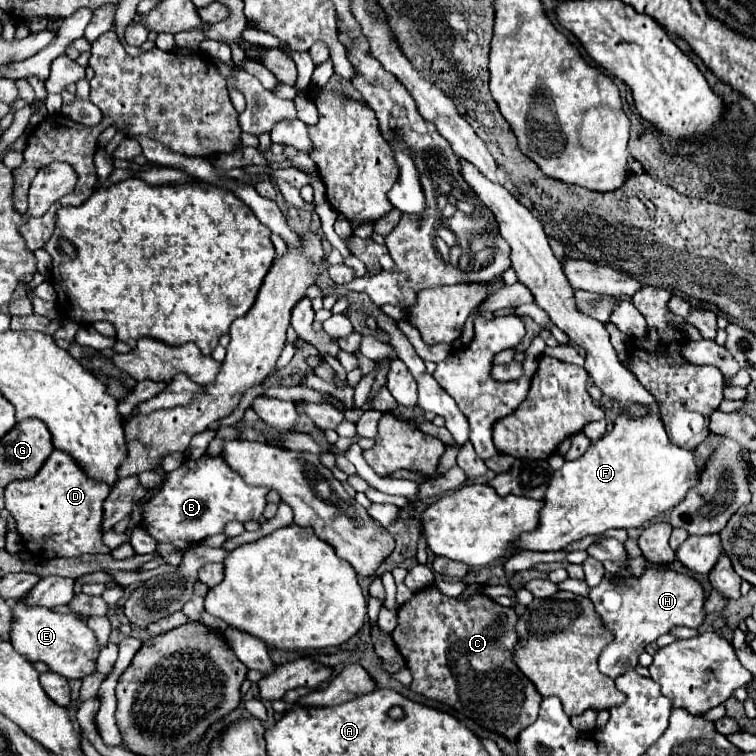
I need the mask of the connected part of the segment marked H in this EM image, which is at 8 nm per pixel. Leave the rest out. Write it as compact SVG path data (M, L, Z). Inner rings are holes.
M649 568L641 578L633 578L627 570L621 570L621 574L617 576L605 574L603 582L589 592L589 600L593 602L597 616L601 618L605 630L613 634L611 644L607 644L599 654L599 670L609 678L617 678L623 672L633 670L645 646L649 642L655 642L661 634L667 634L675 626L699 628L705 620L703 598L705 594L697 580L687 574L677 574L673 570ZM605 592L617 592L621 596L621 606L617 610L611 612L605 608Z

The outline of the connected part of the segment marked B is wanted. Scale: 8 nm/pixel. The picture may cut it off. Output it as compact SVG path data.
M203 454L197 460L185 458L183 464L173 470L163 482L161 490L145 506L145 518L141 526L157 540L169 542L179 550L203 542L207 536L221 534L231 520L247 522L261 520L265 510L267 488L247 484L223 456Z

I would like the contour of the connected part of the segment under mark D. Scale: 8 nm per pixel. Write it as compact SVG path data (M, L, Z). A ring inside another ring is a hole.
M53 450L53 454L47 458L43 468L37 472L37 476L27 480L15 480L5 488L5 508L15 520L17 532L21 534L23 546L29 554L35 558L51 560L51 558L79 558L83 554L107 554L111 548L107 548L101 540L103 536L103 500L109 496L109 486L89 480L77 464L73 464L73 458L69 454Z

